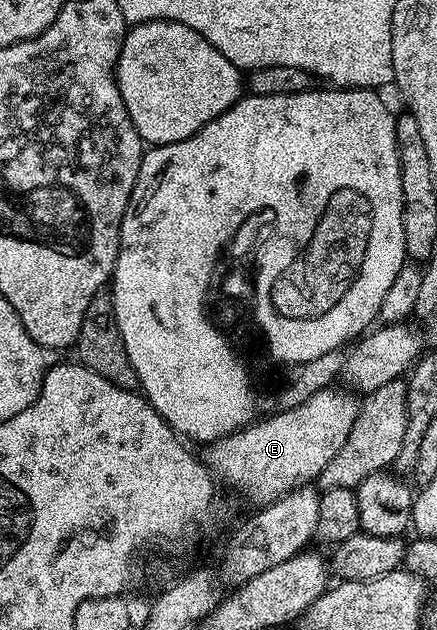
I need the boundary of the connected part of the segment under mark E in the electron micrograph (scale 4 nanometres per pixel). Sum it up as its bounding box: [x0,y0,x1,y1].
[202,386,360,506]

